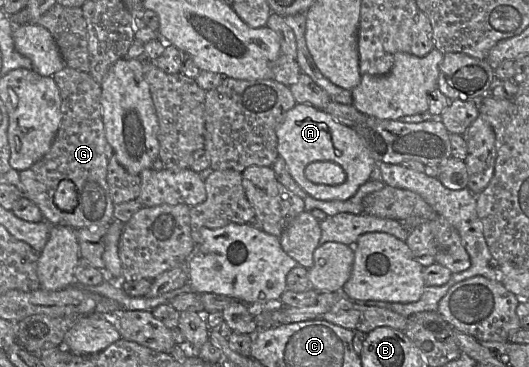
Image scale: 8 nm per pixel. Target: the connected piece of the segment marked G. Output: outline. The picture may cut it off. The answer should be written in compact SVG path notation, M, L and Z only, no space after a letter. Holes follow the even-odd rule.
M68 66L54 73L52 77L60 92L62 120L49 152L31 167L19 172L25 187L25 196L39 207L44 217L43 221L52 225L64 225L74 229L109 225L114 219L114 203L107 183L107 167L114 151L105 135L101 85L89 72L79 71ZM62 180L71 180L76 186L78 205L72 211L63 211L54 203L56 189Z

